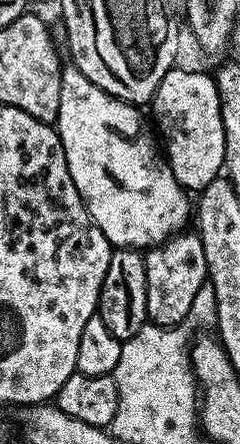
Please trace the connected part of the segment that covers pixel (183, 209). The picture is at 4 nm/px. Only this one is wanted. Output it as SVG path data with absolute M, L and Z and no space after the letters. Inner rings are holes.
M74 63L64 64L61 71L61 107L57 118L59 138L65 147L65 163L73 183L85 203L91 223L105 235L112 247L146 251L162 245L176 231L182 230L193 213L193 201L188 190L177 183L161 156L160 146L152 130L143 126L140 110L130 101L118 101L97 87Z

